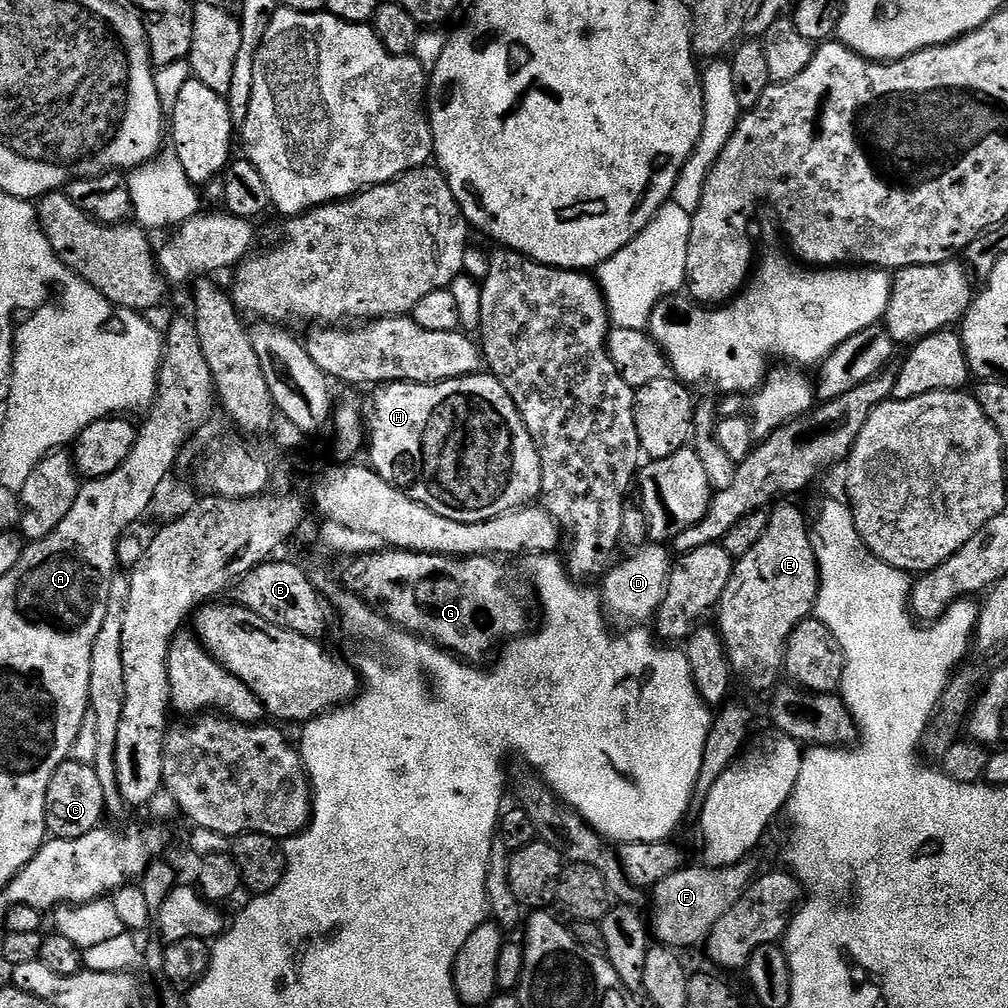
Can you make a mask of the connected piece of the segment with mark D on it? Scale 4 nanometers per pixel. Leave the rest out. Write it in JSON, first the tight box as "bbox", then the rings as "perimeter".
{"bbox":[602,542,674,622],"perimeter":[[[648,542],[637,547],[633,556],[628,556],[620,565],[609,567],[603,577],[602,603],[609,613],[628,622],[648,622],[657,615],[668,589],[668,579],[672,573],[674,556],[667,552],[660,542]]]}

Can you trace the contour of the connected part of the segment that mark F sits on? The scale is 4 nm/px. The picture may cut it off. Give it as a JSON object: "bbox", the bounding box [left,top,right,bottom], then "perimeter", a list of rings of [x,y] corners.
{"bbox":[650,862,753,950],"perimeter":[[[741,862],[732,864],[729,868],[710,868],[707,866],[699,866],[700,868],[691,868],[685,866],[677,870],[674,874],[670,874],[670,878],[662,878],[662,882],[658,882],[658,886],[651,889],[652,896],[652,922],[650,918],[650,932],[653,937],[656,936],[661,945],[667,946],[673,950],[681,950],[680,948],[692,948],[695,944],[703,945],[707,941],[708,935],[714,930],[714,926],[718,926],[718,918],[722,918],[722,914],[726,914],[735,904],[743,898],[745,892],[748,891],[753,883],[751,863]]]}

